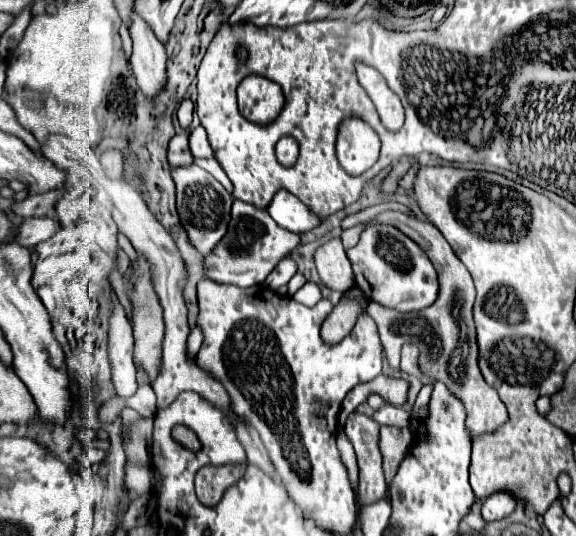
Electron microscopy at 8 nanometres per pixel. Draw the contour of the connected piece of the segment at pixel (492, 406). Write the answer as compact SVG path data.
M387 210L381 212L371 220L373 224L393 224L397 230L401 230L405 236L409 236L413 242L417 242L425 254L429 256L431 264L437 270L439 278L439 296L437 300L417 312L417 314L403 314L389 308L379 308L379 304L369 304L367 312L375 320L379 336L383 340L383 348L387 352L387 362L393 370L399 370L399 348L405 342L411 342L419 348L419 370L429 376L431 380L443 382L449 392L453 392L467 410L465 428L469 428L469 438L475 440L481 434L493 434L501 424L507 420L507 408L501 402L495 388L491 388L477 366L477 334L473 324L473 300L475 300L475 286L469 270L463 266L463 262L455 256L449 242L443 238L443 234L429 224L427 220L419 220L413 216L405 216L399 210Z

